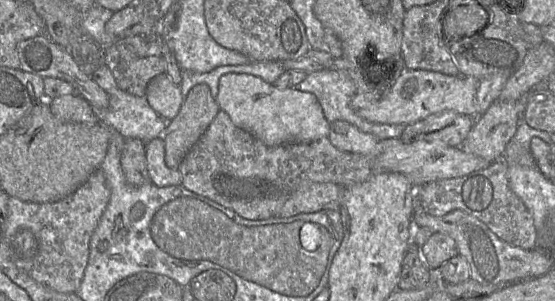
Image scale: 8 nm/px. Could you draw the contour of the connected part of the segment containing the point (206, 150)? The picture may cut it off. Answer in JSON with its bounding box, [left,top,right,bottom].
[178,109,489,220]

